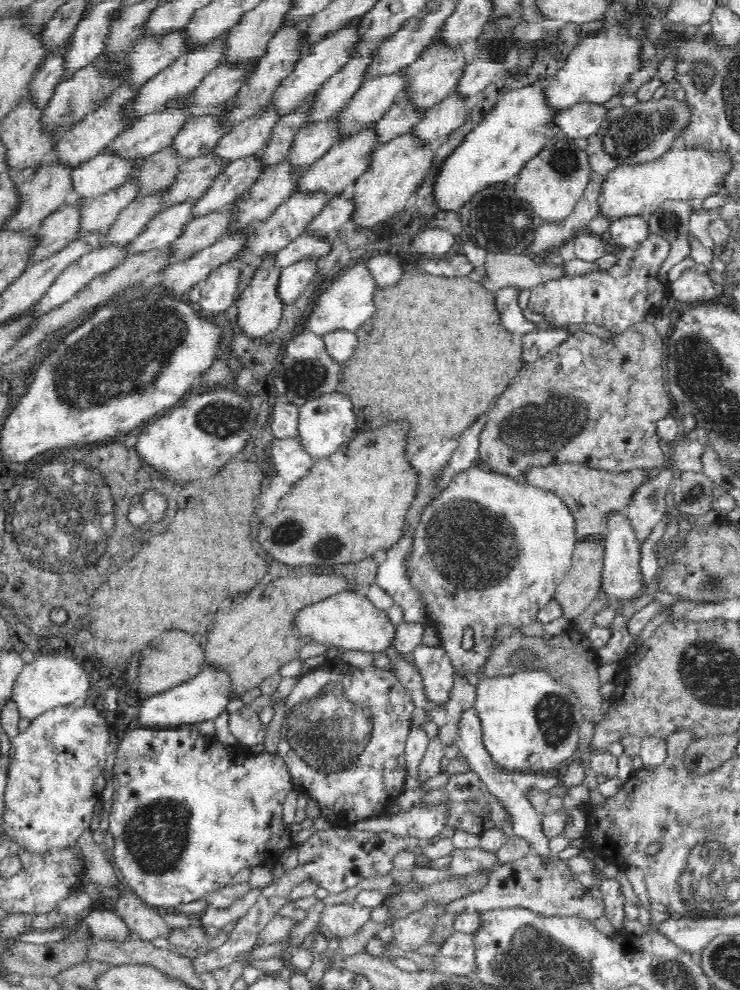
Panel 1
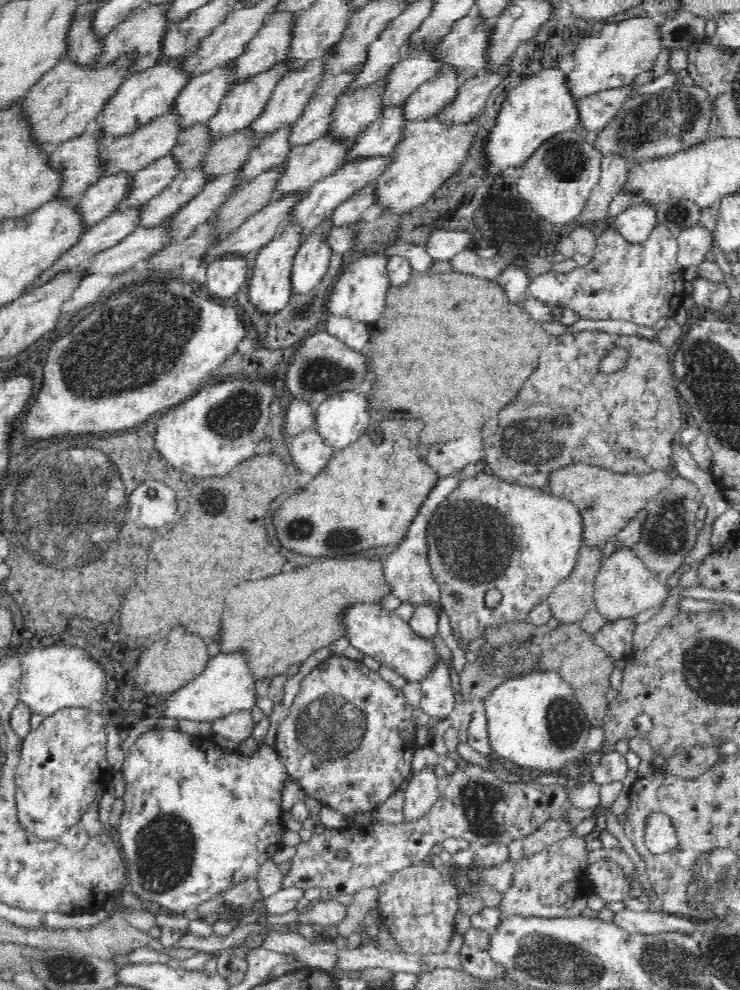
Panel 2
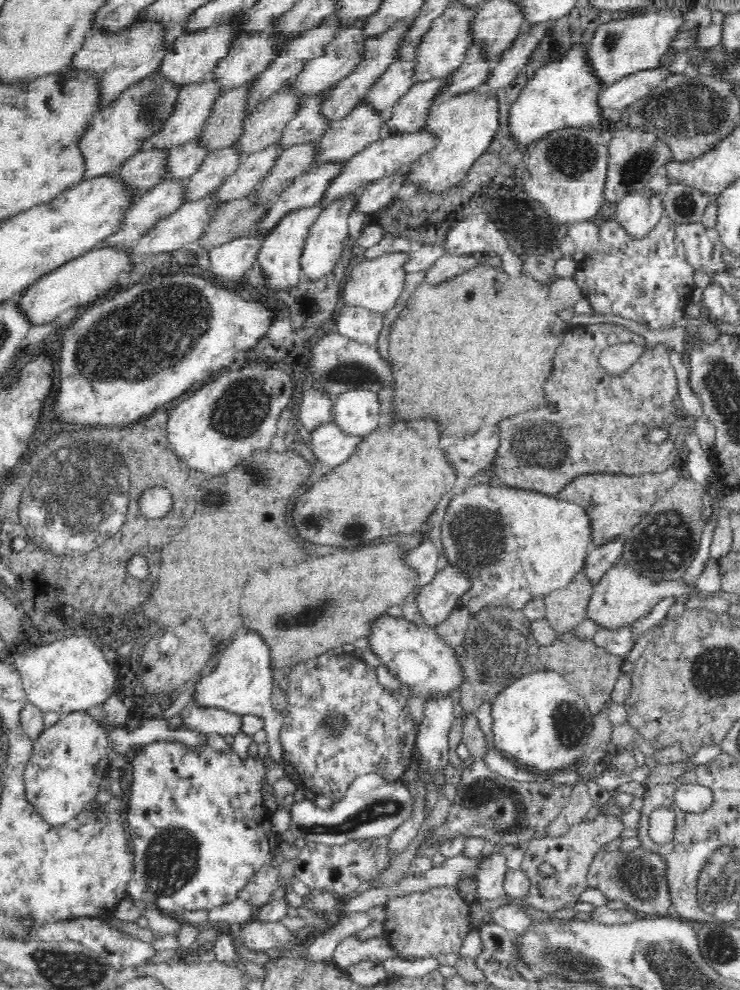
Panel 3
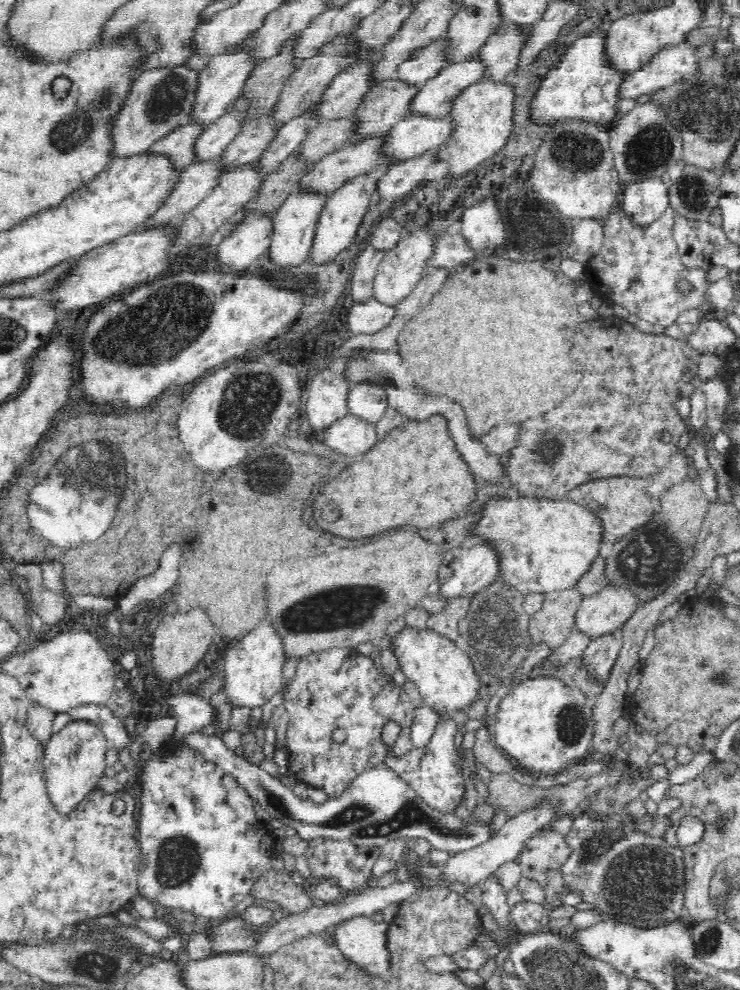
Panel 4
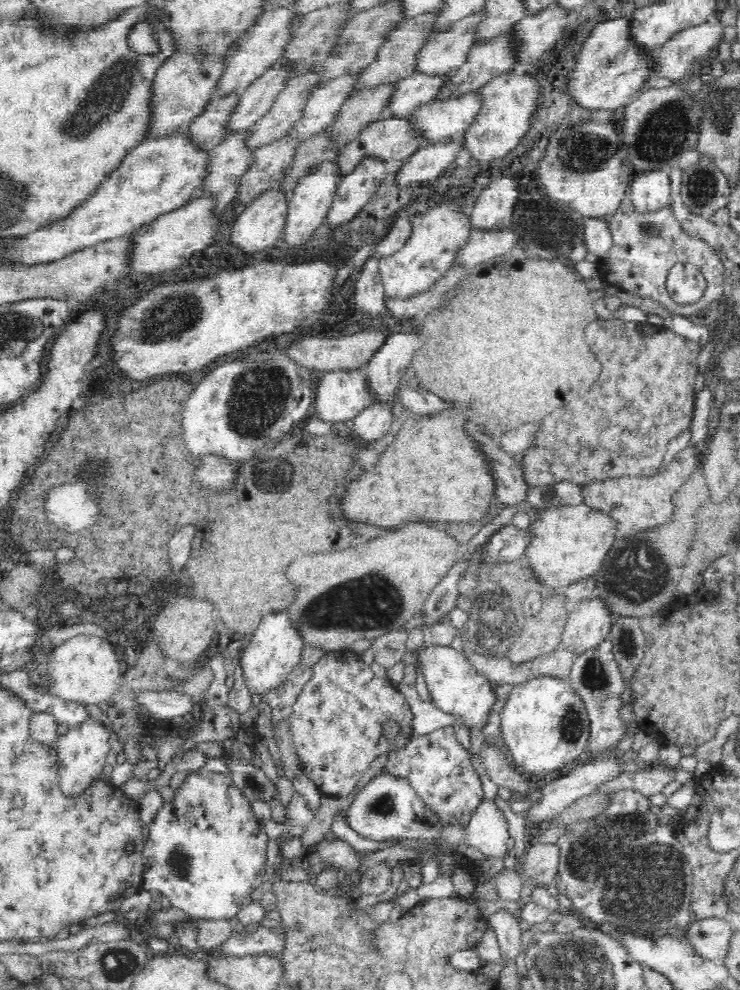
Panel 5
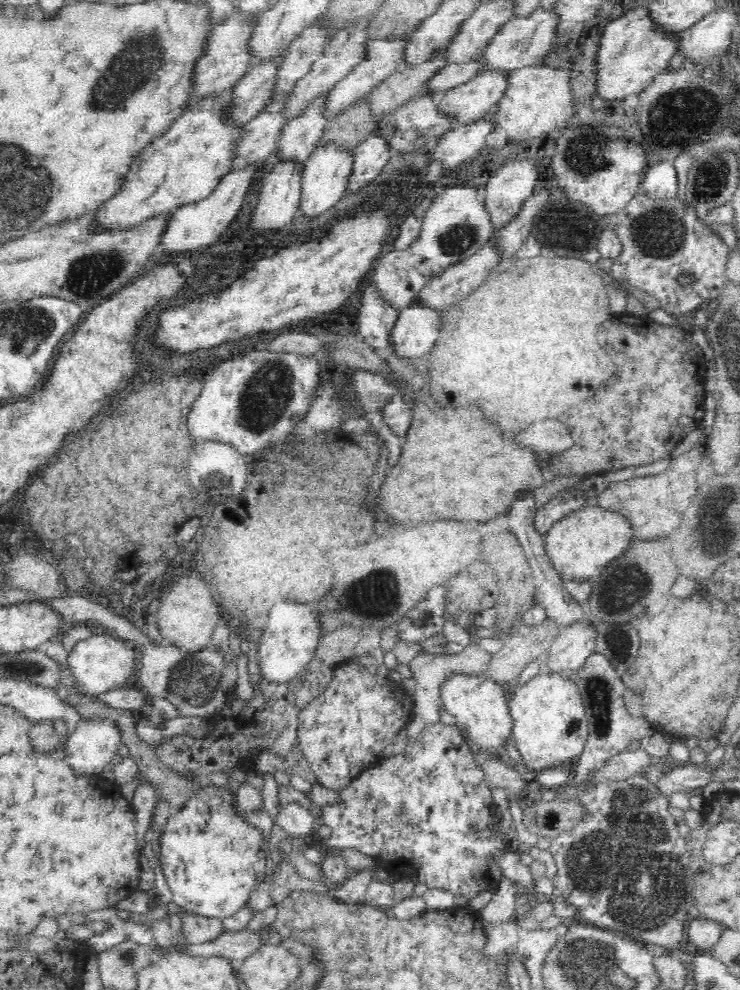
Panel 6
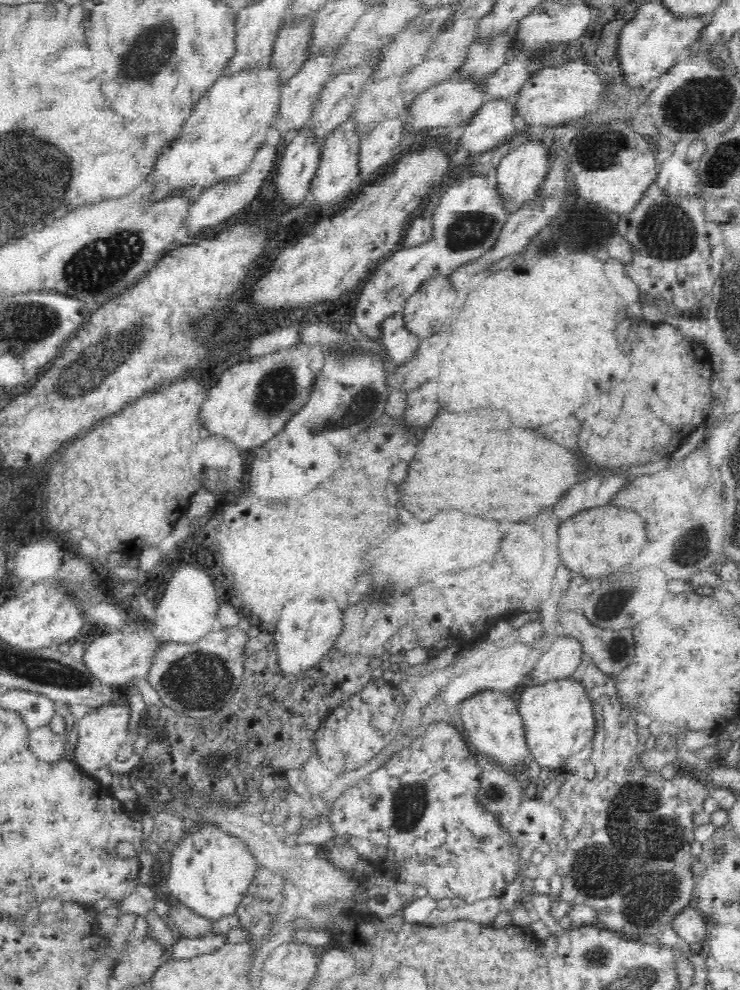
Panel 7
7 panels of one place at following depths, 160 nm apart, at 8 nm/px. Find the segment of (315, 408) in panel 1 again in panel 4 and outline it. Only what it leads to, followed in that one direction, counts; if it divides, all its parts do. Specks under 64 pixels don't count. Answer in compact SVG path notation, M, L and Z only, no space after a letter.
M362 380L350 390L348 407L351 415L360 416L366 421L377 423L388 410L388 394L383 386Z

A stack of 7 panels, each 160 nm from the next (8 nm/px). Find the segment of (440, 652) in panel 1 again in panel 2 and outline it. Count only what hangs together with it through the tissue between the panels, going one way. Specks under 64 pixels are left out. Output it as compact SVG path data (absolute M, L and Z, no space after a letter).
M441 660L440 664L432 670L432 674L421 683L419 708L429 718L426 725L429 734L432 734L434 724L450 717L457 704L454 693L450 686L450 669Z

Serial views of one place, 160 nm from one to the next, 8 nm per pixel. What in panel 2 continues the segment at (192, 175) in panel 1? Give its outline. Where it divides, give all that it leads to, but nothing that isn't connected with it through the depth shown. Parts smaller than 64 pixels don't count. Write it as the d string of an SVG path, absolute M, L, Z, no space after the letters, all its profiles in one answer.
M250 126L232 131L210 146L210 152L201 164L208 176L212 177L240 169L248 160L248 154L262 139L262 135L258 135Z

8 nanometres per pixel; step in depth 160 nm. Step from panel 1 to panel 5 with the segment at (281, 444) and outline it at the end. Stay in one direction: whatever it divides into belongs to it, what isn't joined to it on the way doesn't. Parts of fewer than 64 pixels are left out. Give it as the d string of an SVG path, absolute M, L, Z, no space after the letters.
M375 403L353 419L354 431L367 445L395 432L394 412L389 404Z

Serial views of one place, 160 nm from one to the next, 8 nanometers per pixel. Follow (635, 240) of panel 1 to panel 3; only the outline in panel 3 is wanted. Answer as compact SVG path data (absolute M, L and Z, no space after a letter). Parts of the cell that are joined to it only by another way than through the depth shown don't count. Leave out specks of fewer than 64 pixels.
M639 186L616 203L614 219L634 237L643 237L665 214L663 197Z

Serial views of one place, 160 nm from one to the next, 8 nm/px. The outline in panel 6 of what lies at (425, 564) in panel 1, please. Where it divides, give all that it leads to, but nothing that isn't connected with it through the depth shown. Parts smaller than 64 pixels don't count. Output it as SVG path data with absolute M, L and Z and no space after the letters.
M592 504L571 513L552 526L552 530L546 536L546 548L548 548L546 551L552 565L564 580L591 580L600 583L604 581L602 570L616 558L624 556L624 552L632 546L632 542L634 542L634 530L628 518Z

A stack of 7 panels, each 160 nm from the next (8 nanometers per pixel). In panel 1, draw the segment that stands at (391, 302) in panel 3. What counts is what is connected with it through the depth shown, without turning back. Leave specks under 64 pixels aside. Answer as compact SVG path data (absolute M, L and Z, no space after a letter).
M367 261L356 263L352 267L344 269L338 273L330 286L326 286L326 290L314 302L314 308L305 320L304 328L308 328L310 331L322 336L334 329L346 329L356 332L364 322L374 316L376 312L374 294L378 288L376 279L374 279L374 275L368 268Z

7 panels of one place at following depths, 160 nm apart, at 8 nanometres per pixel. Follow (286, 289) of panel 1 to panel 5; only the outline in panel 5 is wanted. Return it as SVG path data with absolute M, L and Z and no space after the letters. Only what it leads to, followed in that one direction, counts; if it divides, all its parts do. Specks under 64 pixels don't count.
M376 155L362 158L352 174L343 176L338 184L336 196L328 211L327 223L342 226L359 216L360 211L370 202L386 174L386 161Z

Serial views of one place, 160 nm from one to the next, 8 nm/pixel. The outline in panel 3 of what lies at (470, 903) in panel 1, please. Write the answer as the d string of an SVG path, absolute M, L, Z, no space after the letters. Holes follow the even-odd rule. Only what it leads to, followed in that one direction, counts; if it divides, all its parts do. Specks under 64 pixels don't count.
M599 814L594 820L582 819L562 836L552 837L542 834L526 842L524 860L521 872L524 872L531 881L530 897L523 899L522 904L552 915L557 911L573 908L578 902L581 893L587 890L587 872L598 850L607 842L618 839L624 832L622 818L616 814ZM542 864L549 864L556 872L550 876L543 876L540 871Z

